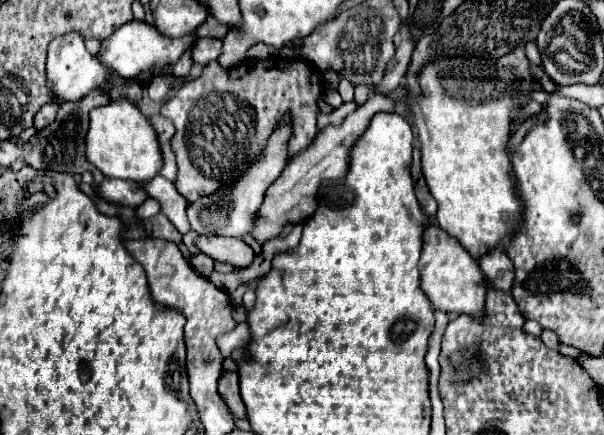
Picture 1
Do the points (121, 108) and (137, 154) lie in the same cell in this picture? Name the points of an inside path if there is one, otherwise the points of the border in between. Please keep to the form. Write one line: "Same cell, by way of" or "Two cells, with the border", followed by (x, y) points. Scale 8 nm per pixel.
Same cell, by way of (133, 130)

